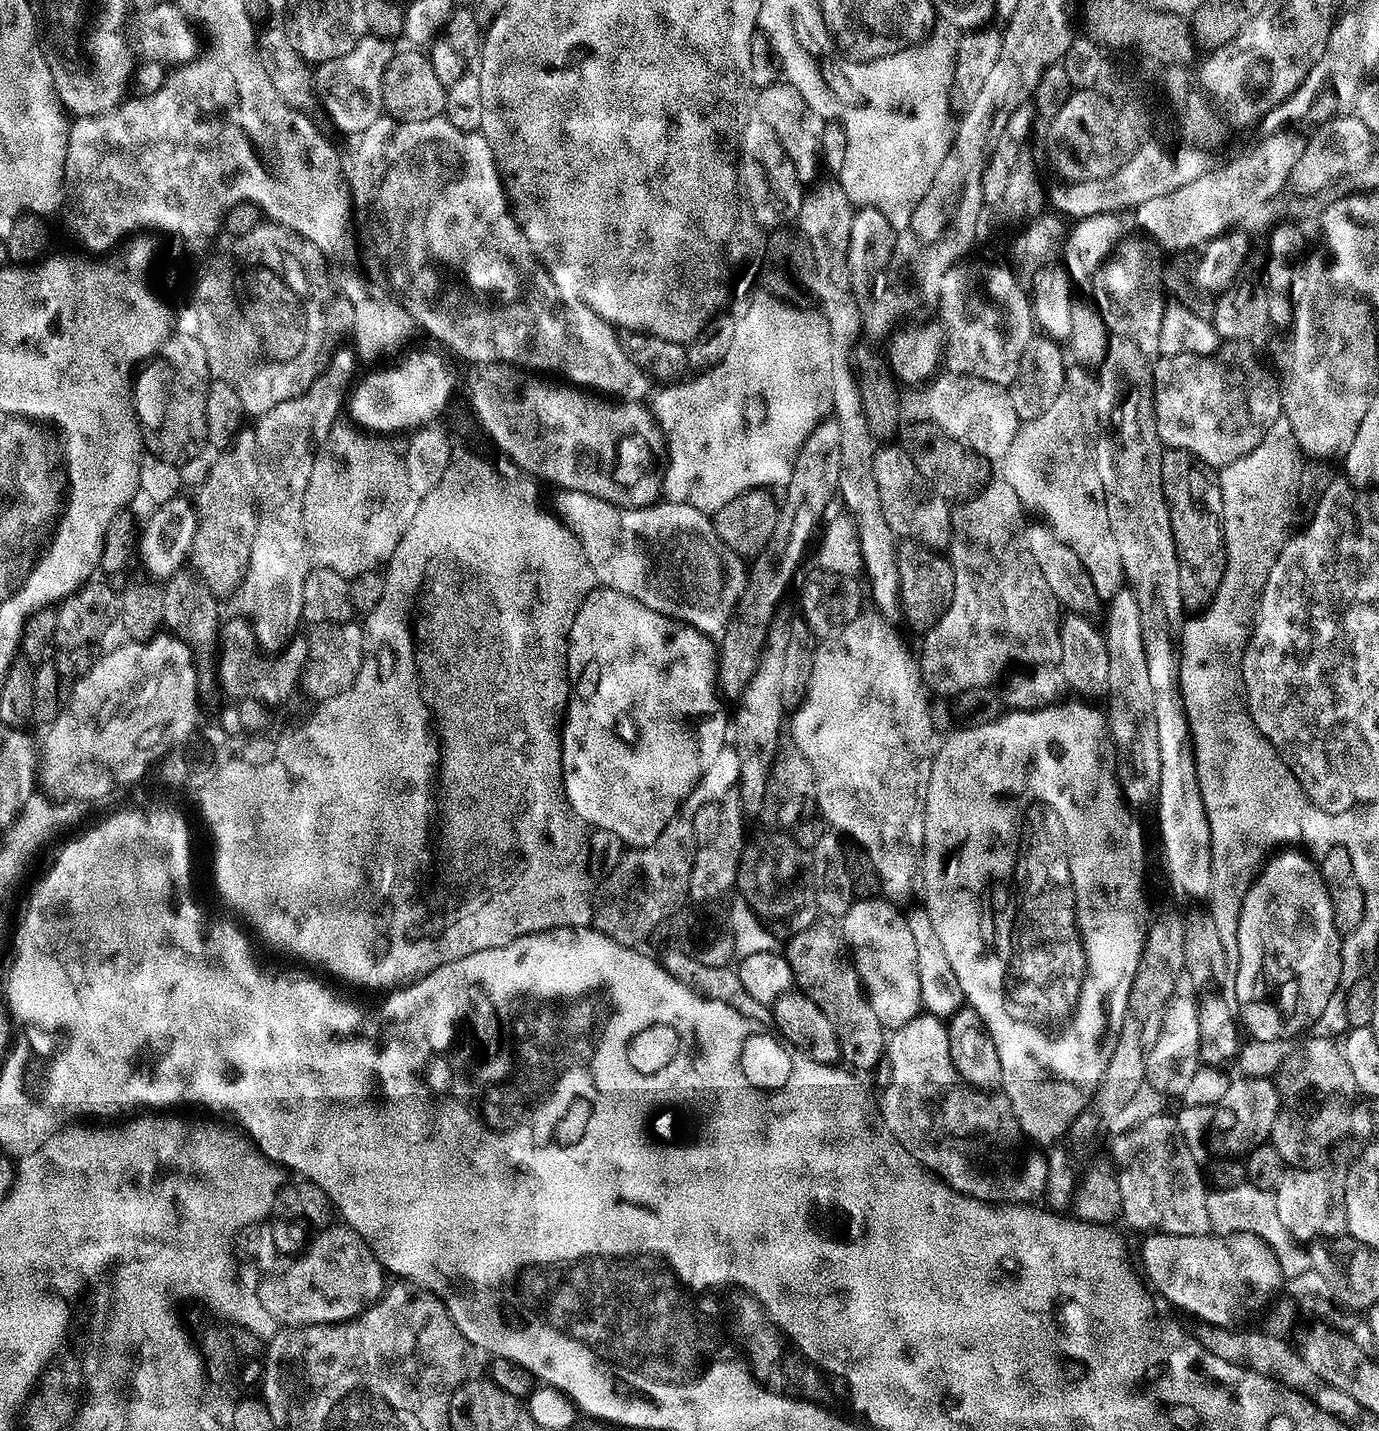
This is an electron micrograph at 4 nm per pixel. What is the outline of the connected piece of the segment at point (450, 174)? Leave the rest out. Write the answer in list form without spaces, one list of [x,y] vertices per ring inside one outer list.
[[[384,114],[360,133],[355,144],[356,153],[352,156],[352,169],[347,169],[346,172],[346,187],[350,193],[350,212],[354,217],[354,232],[358,237],[358,256],[364,259],[363,271],[373,281],[383,285],[411,314],[413,321],[419,327],[421,324],[441,344],[441,346],[439,345],[441,349],[449,348],[454,355],[469,360],[469,365],[472,366],[481,364],[515,365],[521,370],[531,370],[536,374],[560,372],[559,379],[561,381],[579,386],[584,390],[591,390],[605,398],[619,398],[624,402],[640,402],[645,399],[644,395],[646,395],[645,397],[649,395],[649,377],[643,371],[636,372],[635,366],[628,361],[619,344],[620,340],[616,337],[619,336],[617,329],[606,323],[598,314],[594,314],[586,305],[579,302],[572,303],[565,299],[554,286],[548,272],[536,270],[533,276],[528,276],[528,260],[530,261],[528,244],[524,240],[524,235],[520,233],[520,225],[516,223],[516,218],[510,211],[510,201],[504,190],[504,182],[500,179],[500,170],[492,154],[492,147],[489,146],[480,131],[458,130],[443,114],[422,122],[402,122],[393,120],[391,116]]]

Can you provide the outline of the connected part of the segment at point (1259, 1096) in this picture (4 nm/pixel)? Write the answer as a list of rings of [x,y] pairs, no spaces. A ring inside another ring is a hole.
[[[1241,1075],[1238,1080],[1229,1079],[1228,1089],[1213,1110],[1213,1122],[1208,1130],[1206,1144],[1209,1144],[1220,1158],[1240,1158],[1252,1151],[1257,1144],[1267,1141],[1272,1134],[1274,1118],[1280,1109],[1280,1092],[1271,1079]]]

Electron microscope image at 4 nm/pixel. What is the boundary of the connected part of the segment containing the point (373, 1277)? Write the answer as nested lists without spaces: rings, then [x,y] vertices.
[[[346,1226],[339,1227],[319,1229],[316,1237],[313,1235],[303,1251],[291,1261],[292,1265],[288,1264],[279,1274],[264,1278],[266,1280],[256,1292],[255,1303],[265,1317],[276,1319],[280,1326],[343,1324],[345,1320],[361,1316],[384,1295],[385,1273],[370,1263],[356,1234]]]

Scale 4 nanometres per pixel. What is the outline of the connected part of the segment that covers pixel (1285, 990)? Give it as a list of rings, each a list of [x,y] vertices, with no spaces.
[[[1280,850],[1269,855],[1244,895],[1242,914],[1238,918],[1234,1008],[1243,1031],[1245,1028],[1253,1040],[1291,1041],[1292,1036],[1298,1035],[1303,1028],[1311,1029],[1325,1009],[1330,994],[1334,993],[1340,983],[1342,933],[1334,926],[1329,894],[1324,879],[1320,877],[1319,867],[1313,861],[1311,864],[1307,858],[1300,850]]]

